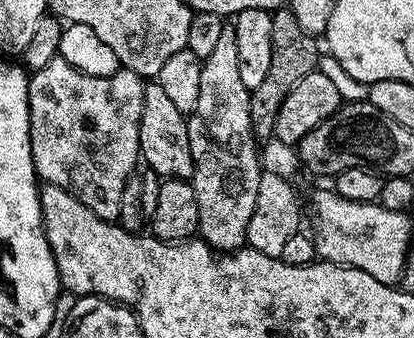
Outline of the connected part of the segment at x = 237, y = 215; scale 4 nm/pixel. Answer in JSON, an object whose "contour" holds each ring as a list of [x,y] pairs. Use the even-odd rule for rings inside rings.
{"contour":[[[215,45],[211,55],[203,59],[200,69],[200,101],[196,101],[196,109],[187,118],[188,141],[192,149],[194,162],[194,192],[200,209],[198,218],[198,235],[218,253],[229,253],[247,246],[246,234],[248,221],[252,221],[252,209],[256,209],[256,189],[260,185],[260,177],[264,164],[258,160],[259,144],[256,142],[249,119],[249,89],[240,77],[240,60],[236,49],[218,49]]]}

